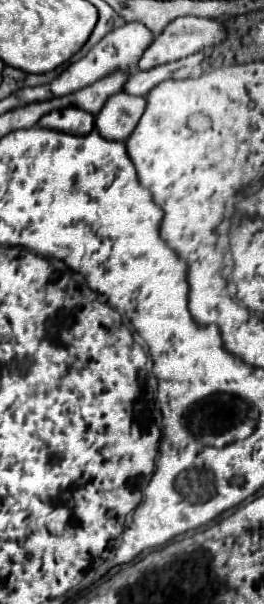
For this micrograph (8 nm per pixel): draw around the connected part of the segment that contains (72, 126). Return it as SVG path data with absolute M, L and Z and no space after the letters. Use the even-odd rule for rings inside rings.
M67 107L67 109L59 109L43 115L37 125L45 129L71 133L71 135L87 135L93 129L93 115L83 113L81 109Z

